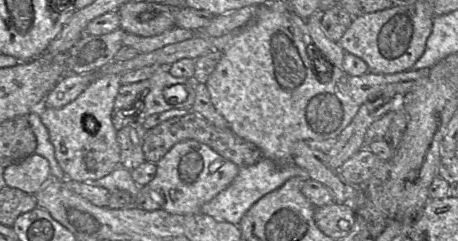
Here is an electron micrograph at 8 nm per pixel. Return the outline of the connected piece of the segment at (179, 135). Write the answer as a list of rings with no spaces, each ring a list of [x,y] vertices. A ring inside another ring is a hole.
[[[195,112],[173,117],[147,130],[142,146],[144,159],[156,164],[175,144],[186,140],[194,140],[207,145],[222,158],[233,162],[239,168],[254,165],[263,159],[261,151],[253,143],[238,137],[229,127],[225,129],[215,127]]]

